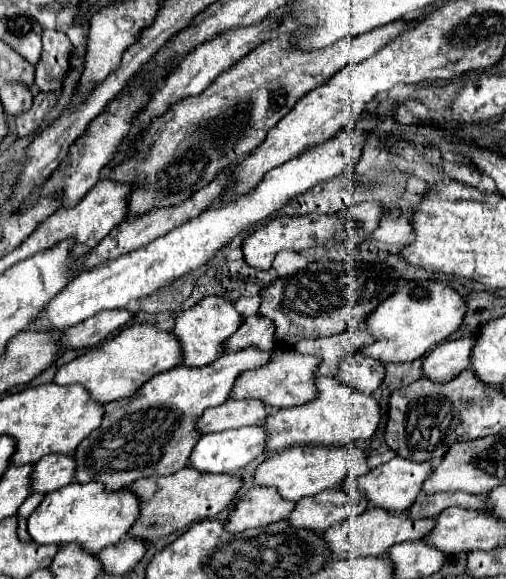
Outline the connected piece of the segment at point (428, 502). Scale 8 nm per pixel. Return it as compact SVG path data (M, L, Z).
M456 491L456 493L432 493L432 495L422 495L418 499L418 503L414 503L408 513L414 519L436 517L436 515L440 515L440 511L454 507L454 505L484 509L486 499L484 499L484 495L468 495L468 493L460 493L460 491Z

